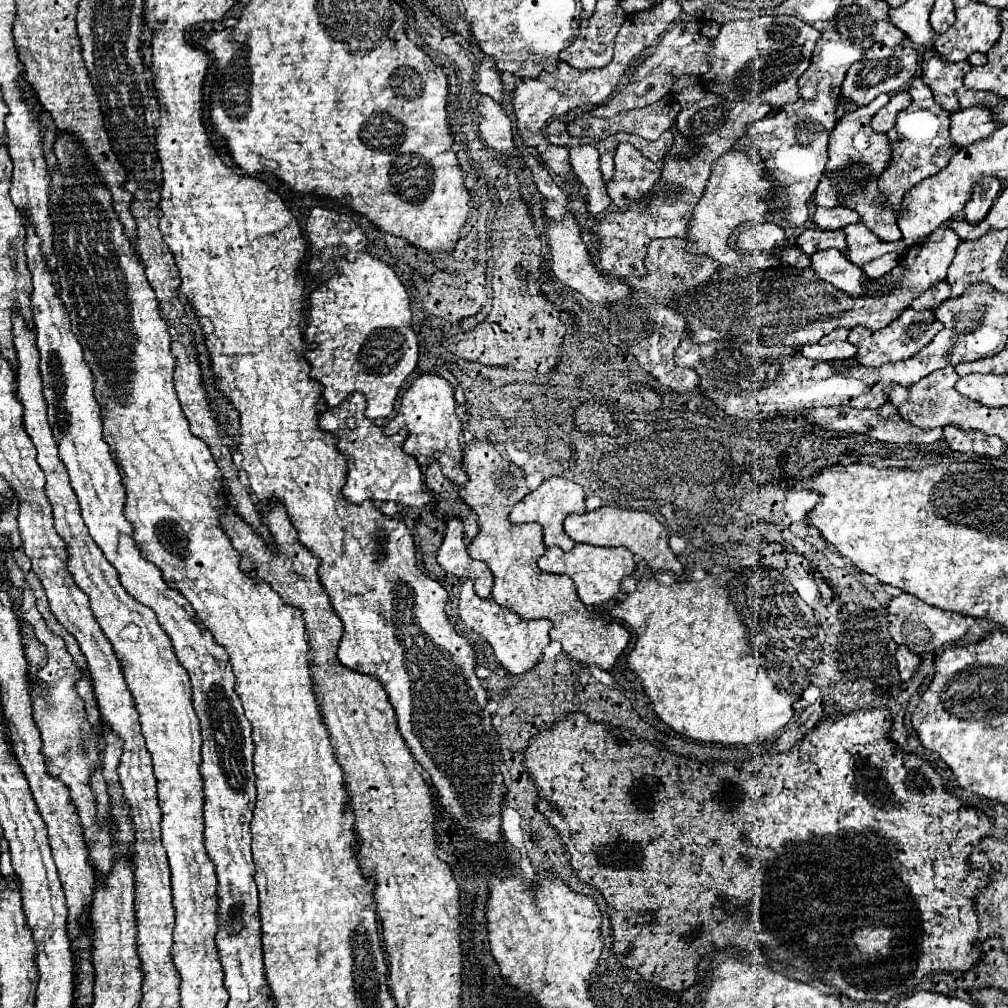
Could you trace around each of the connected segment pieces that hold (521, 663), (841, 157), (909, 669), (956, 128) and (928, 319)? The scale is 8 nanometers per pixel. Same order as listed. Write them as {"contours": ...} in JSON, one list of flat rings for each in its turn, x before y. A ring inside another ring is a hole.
{"contours":[[[465,580,461,584,459,618,491,644,497,662,511,674,523,674,525,670,533,668,539,662,543,648,549,644,549,630,553,626,553,622,549,620,523,620,511,610,505,610,503,606,499,606,495,600,479,598,473,590,471,580]],[[879,94,869,106,853,110,851,114,845,114,837,126,831,132,829,138,829,162,825,168,825,174,815,190,815,204,823,208,833,206,847,206,855,210,861,216,861,222,877,234,881,240,887,240,895,246,901,246,903,236,897,226,897,220,893,218,893,212,881,206,881,192,877,190,877,176,885,168,885,162,889,162,889,142,885,134,877,134,869,128,871,116,889,102,889,94]],[[899,646,897,648,895,658,897,658,897,668,899,668,899,674,901,674,901,680,913,678,913,674,919,670,921,658,917,654,909,652,905,646]],[[983,106,965,108,951,114,951,140,957,146,969,146,981,138,989,138,999,124,993,118,993,112]],[[907,308,901,312,901,316,891,322,889,326,885,326,883,330,869,330,869,328,863,328,863,326,857,326,849,332,849,342,857,346,857,354,855,354,855,360,859,364,865,364,865,366,881,366,881,364,887,364,887,362,897,362,897,360,905,360,905,358,911,358,913,354,917,354,923,346,927,346,937,332,943,330,943,324,935,318,933,310,913,310,913,308]]]}

